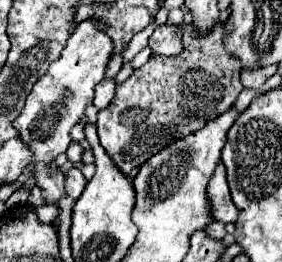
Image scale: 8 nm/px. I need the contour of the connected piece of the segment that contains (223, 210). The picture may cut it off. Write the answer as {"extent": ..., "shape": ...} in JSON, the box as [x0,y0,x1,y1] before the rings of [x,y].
{"extent":[207,162,237,224],"shape":[[[219,162],[211,182],[207,184],[207,198],[211,202],[211,218],[223,224],[235,222],[237,218],[237,210],[235,204],[231,202],[231,194],[229,194],[229,186],[225,180],[225,166]]]}

